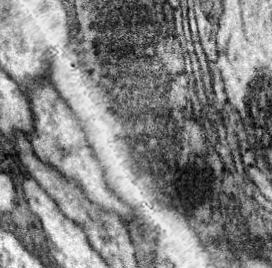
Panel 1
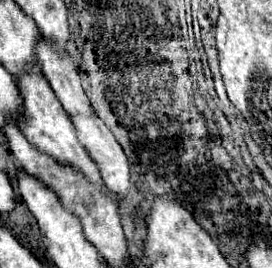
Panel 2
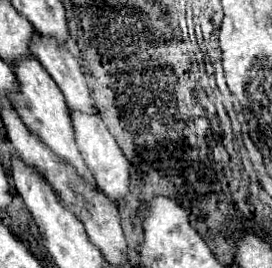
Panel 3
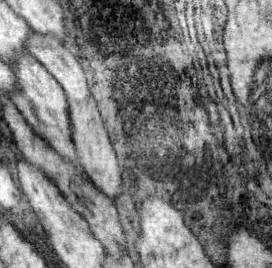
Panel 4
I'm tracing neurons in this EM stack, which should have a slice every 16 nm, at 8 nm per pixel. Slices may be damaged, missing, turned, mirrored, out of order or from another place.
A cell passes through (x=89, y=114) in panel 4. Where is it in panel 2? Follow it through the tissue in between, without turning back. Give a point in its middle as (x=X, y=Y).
(x=93, y=133)

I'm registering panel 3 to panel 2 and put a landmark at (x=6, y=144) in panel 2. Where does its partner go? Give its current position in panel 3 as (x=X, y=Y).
(x=3, y=131)

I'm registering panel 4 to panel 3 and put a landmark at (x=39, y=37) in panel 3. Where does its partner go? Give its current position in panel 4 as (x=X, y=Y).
(x=38, y=39)

